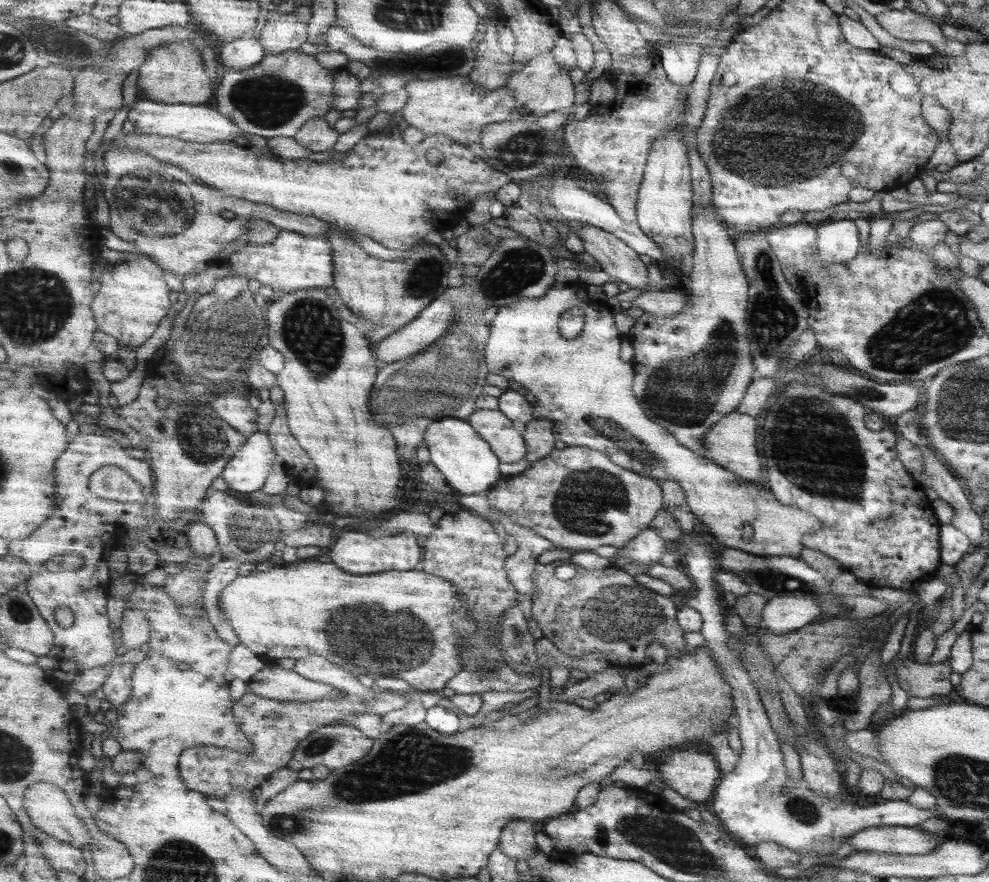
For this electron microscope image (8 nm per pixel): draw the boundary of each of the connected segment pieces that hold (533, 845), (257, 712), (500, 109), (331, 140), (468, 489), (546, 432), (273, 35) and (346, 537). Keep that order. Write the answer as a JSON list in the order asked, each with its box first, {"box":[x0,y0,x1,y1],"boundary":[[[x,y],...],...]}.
[{"box":[499,820,539,860],"boundary":[[[515,820],[509,822],[509,826],[503,830],[499,846],[513,860],[527,860],[531,854],[539,852],[535,834],[535,824],[531,820]]]},{"box":[181,692,371,800],"boundary":[[[341,692],[331,698],[323,700],[309,700],[309,702],[279,702],[269,700],[259,694],[243,694],[241,700],[235,702],[233,708],[237,722],[241,724],[241,730],[247,734],[247,738],[253,742],[251,752],[239,752],[231,748],[219,748],[219,746],[193,746],[181,754],[181,778],[187,782],[189,790],[207,794],[215,800],[225,800],[231,792],[251,792],[253,788],[259,788],[267,782],[267,778],[273,772],[279,772],[281,768],[287,768],[291,760],[295,758],[297,746],[305,742],[315,730],[321,730],[325,726],[337,726],[343,724],[355,716],[371,714],[371,706],[365,698],[355,698],[347,692]]]},{"box":[401,76,523,146],"boundary":[[[469,76],[409,80],[405,88],[409,90],[409,102],[403,108],[401,116],[423,136],[449,136],[451,140],[469,146],[473,142],[481,144],[487,126],[523,120],[521,108],[517,108],[517,94],[513,90],[483,90]]]},{"box":[295,118,341,152],"boundary":[[[313,118],[297,132],[295,140],[309,152],[331,152],[339,136],[341,134],[325,118]]]},{"box":[425,418,503,494],"boundary":[[[445,418],[445,420],[433,422],[425,434],[425,446],[429,446],[431,450],[431,462],[443,472],[447,482],[457,492],[463,492],[463,494],[489,492],[503,478],[503,474],[499,472],[501,458],[469,420]]]},{"box":[523,418,557,464],"boundary":[[[535,418],[529,426],[523,428],[523,434],[529,444],[527,460],[531,464],[547,458],[555,450],[557,434],[555,434],[555,422],[549,418]]]},{"box":[259,4,309,54],"boundary":[[[273,4],[269,8],[267,26],[263,28],[259,40],[265,46],[267,54],[285,54],[299,50],[305,42],[309,42],[309,24],[301,22],[295,12],[279,12],[279,6]]]},{"box":[331,532,425,574],"boundary":[[[343,532],[331,550],[331,560],[343,570],[349,570],[349,574],[377,574],[387,570],[413,570],[423,560],[423,554],[425,552],[419,544],[419,538],[413,532],[401,532],[389,538],[373,538],[361,532]]]}]

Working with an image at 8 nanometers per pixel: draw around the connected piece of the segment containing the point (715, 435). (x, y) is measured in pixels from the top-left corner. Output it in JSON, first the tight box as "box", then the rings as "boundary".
{"box":[703,412,761,484],"boundary":[[[729,412],[727,416],[723,416],[707,434],[705,434],[705,442],[703,446],[707,446],[707,454],[713,458],[713,462],[717,462],[719,466],[723,466],[725,470],[729,470],[731,474],[735,474],[735,478],[741,478],[743,482],[749,484],[759,484],[759,476],[761,476],[761,462],[759,462],[759,454],[755,448],[755,434],[757,434],[757,422],[751,416]]]}

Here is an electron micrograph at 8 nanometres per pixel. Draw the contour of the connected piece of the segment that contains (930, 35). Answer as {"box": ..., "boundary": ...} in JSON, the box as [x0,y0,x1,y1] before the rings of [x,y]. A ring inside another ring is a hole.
{"box":[875,10,965,58],"boundary":[[[893,10],[893,12],[881,12],[875,16],[879,26],[889,32],[889,36],[905,42],[927,42],[935,54],[957,58],[965,52],[965,44],[959,44],[955,40],[941,40],[939,22],[947,20],[933,20],[929,16],[921,16],[913,10]]]}

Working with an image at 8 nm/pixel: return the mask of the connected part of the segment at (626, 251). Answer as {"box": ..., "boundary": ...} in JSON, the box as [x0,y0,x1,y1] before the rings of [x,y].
{"box":[579,224,651,290],"boundary":[[[589,224],[579,230],[579,236],[585,252],[589,252],[601,264],[601,270],[607,272],[609,282],[623,282],[637,290],[649,288],[651,280],[647,264],[641,260],[637,250],[625,244],[625,240]]]}

